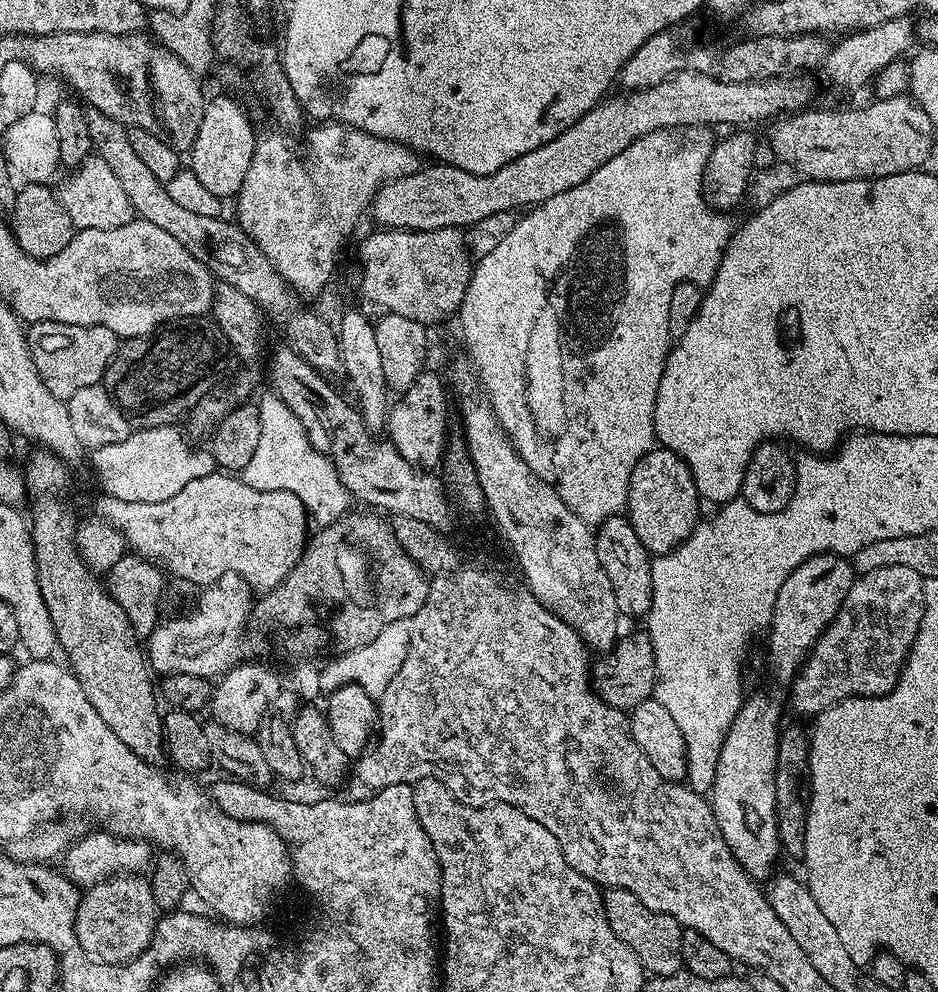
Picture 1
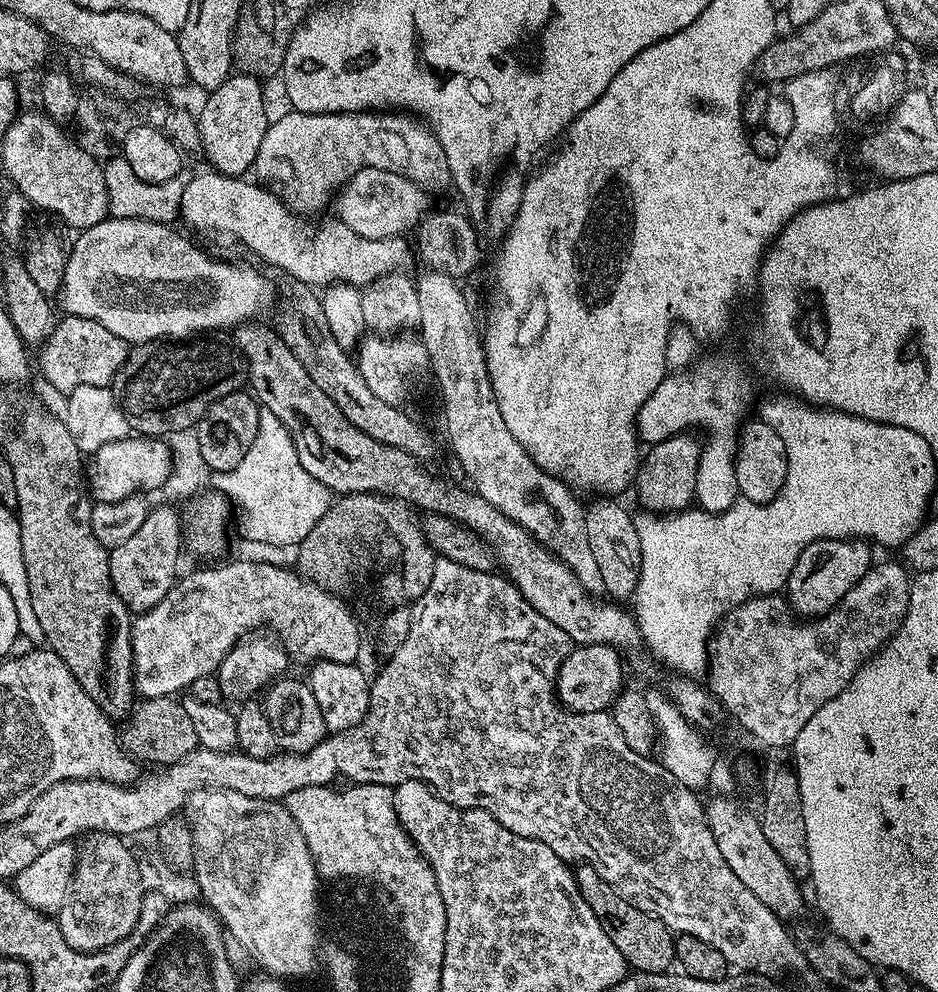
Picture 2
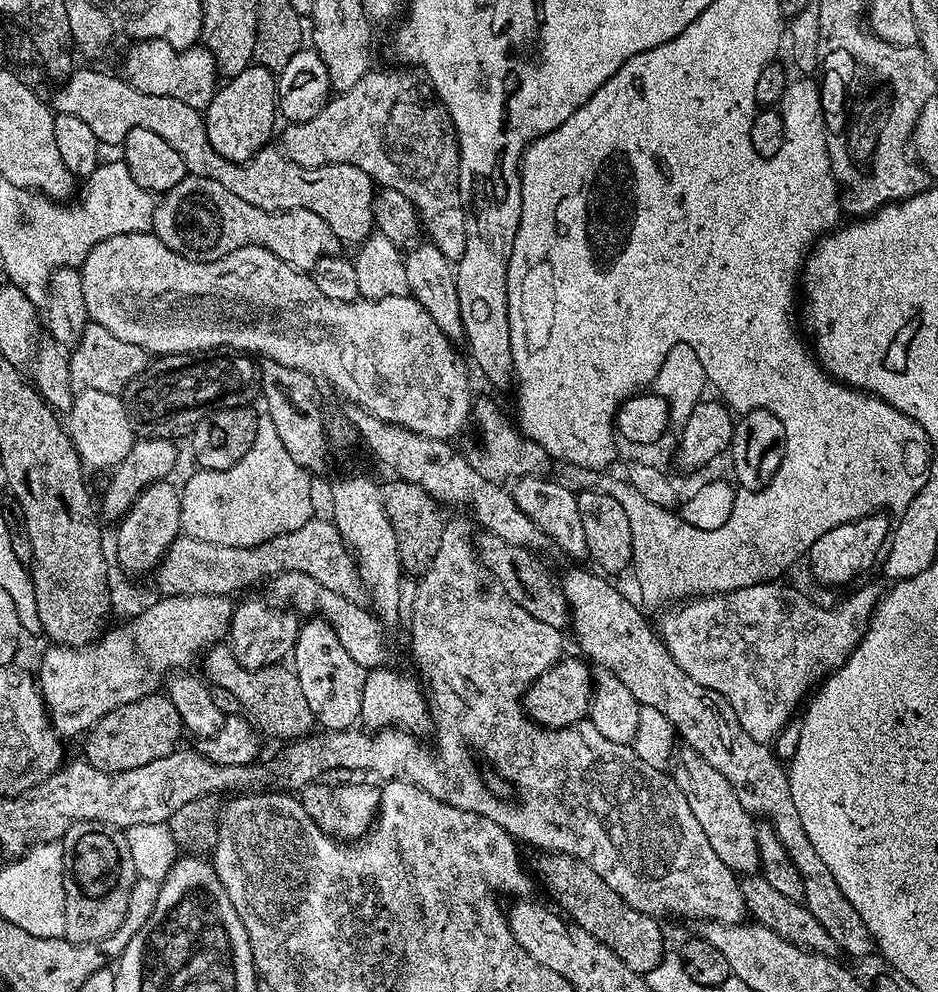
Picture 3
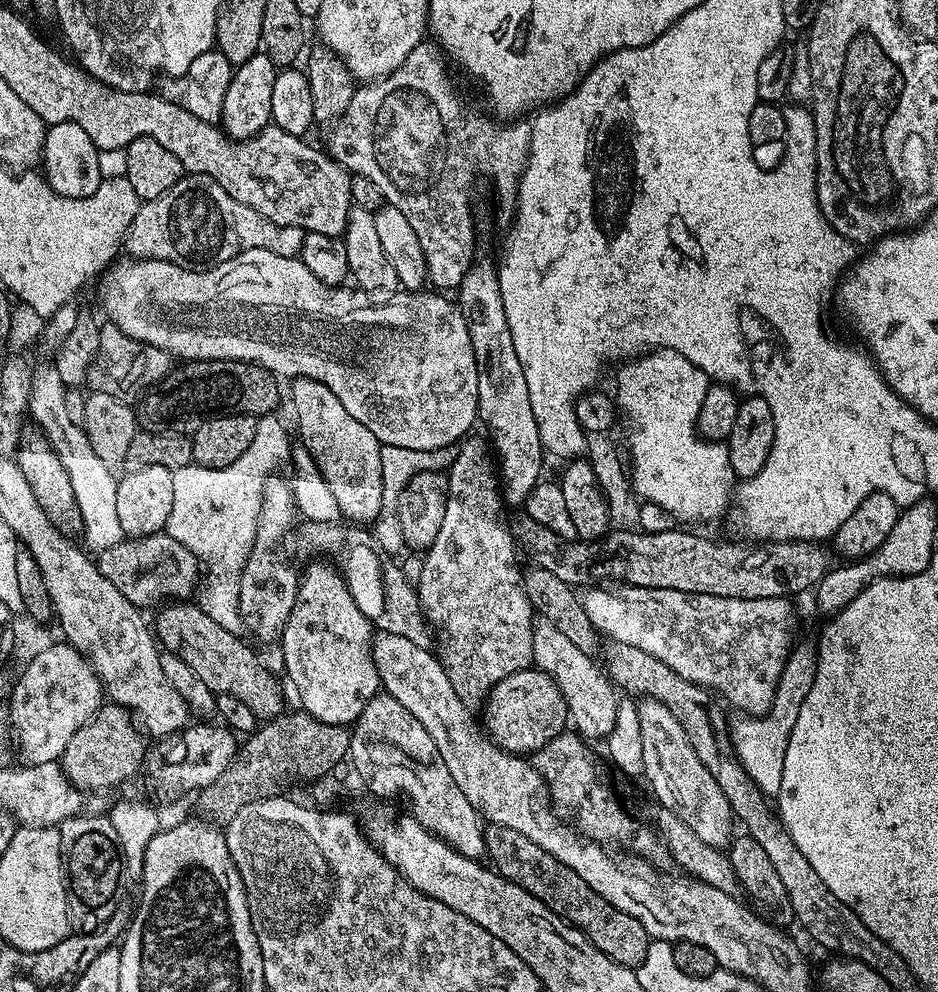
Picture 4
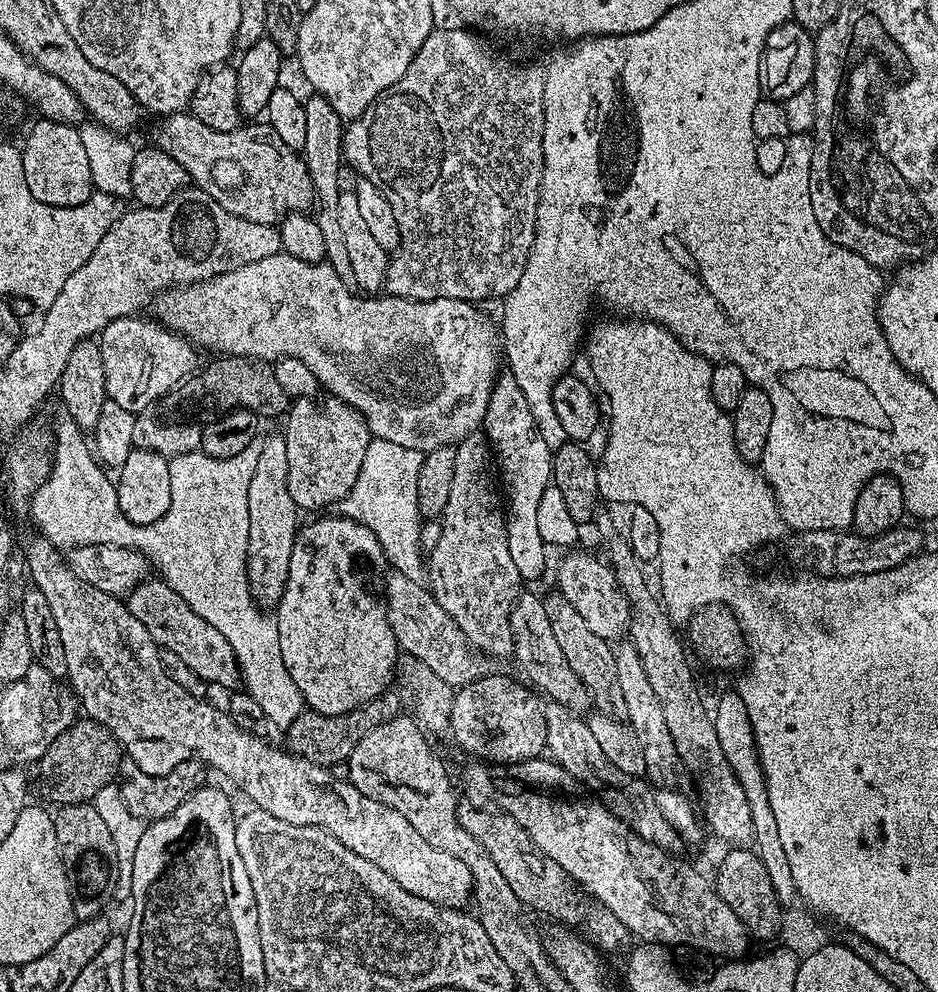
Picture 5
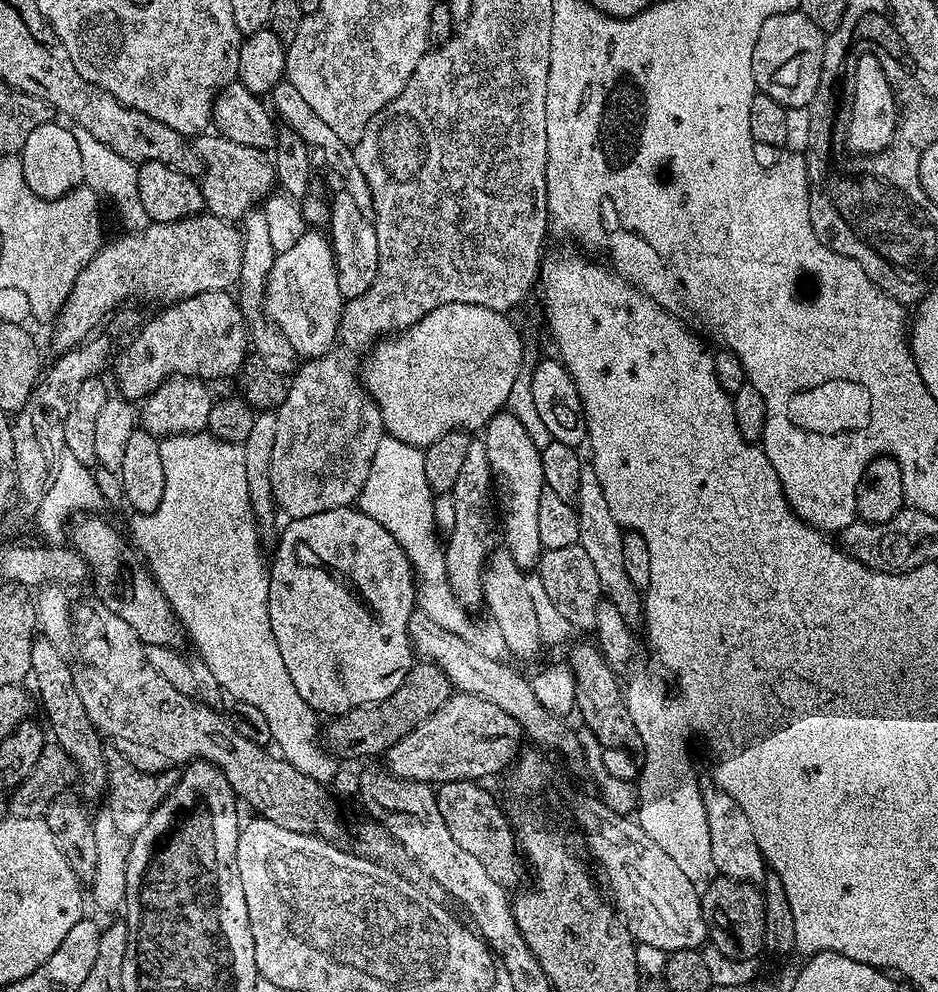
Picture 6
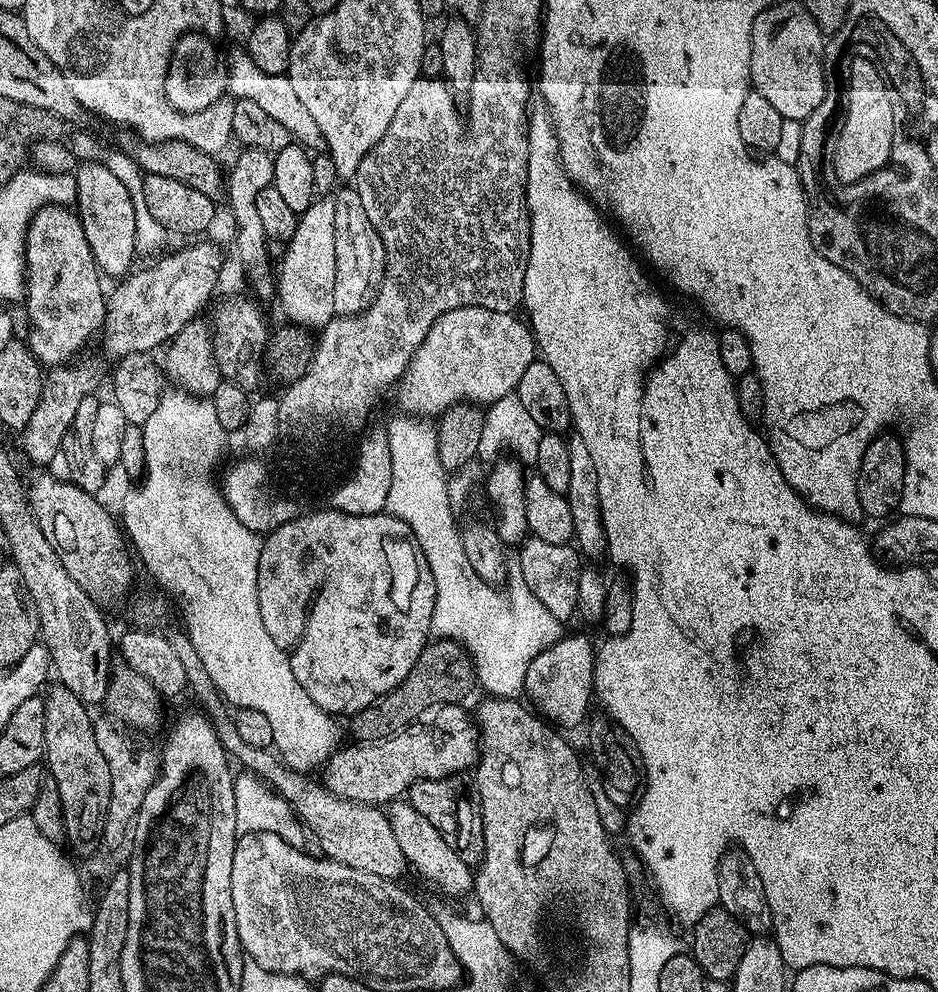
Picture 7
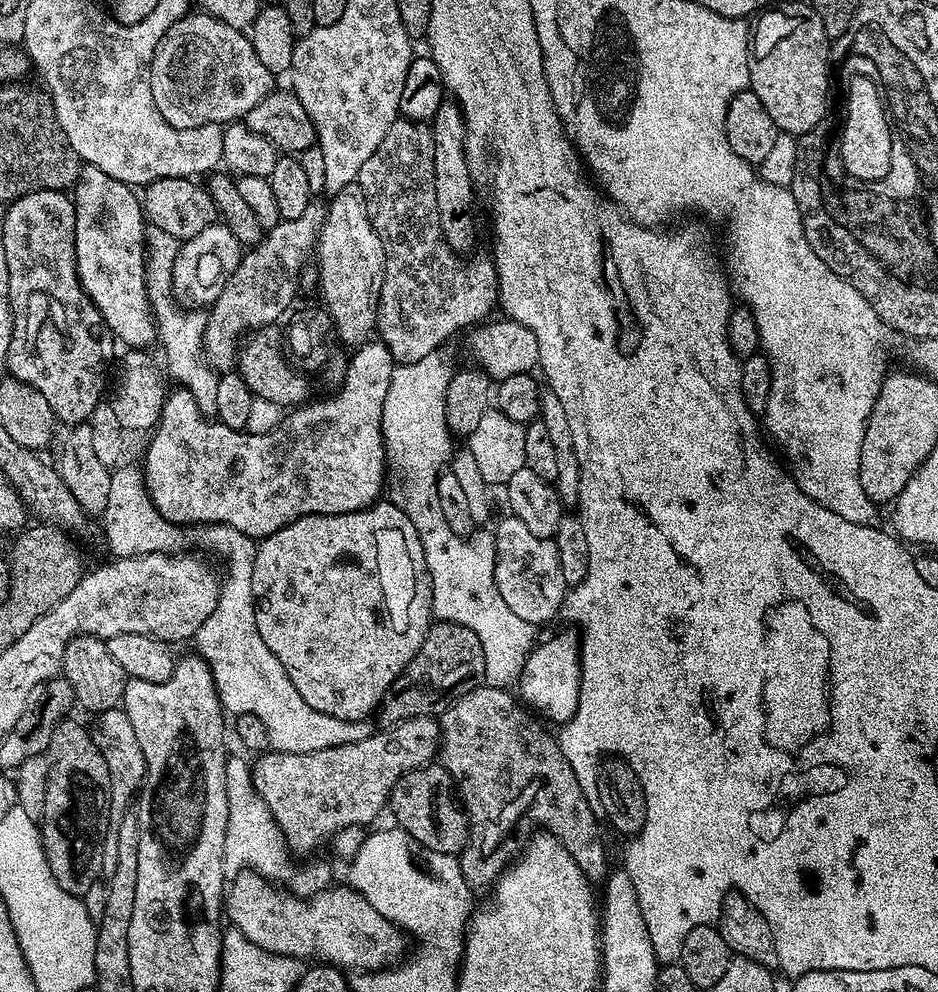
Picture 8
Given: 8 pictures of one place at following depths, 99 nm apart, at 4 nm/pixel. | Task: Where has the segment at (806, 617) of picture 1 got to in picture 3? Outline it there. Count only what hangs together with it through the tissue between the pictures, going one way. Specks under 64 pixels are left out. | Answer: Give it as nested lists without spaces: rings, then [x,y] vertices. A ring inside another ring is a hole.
[[[884,514],[863,516],[853,524],[826,530],[826,534],[822,534],[822,538],[818,538],[814,546],[810,546],[806,557],[806,565],[812,571],[813,578],[820,584],[848,584],[851,580],[859,581],[859,576],[870,571],[875,564],[877,567],[890,540],[890,520],[888,524],[886,517]]]

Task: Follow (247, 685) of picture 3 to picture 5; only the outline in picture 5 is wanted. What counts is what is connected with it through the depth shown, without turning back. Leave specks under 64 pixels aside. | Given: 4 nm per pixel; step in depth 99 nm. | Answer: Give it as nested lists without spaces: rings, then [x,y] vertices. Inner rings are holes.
[[[143,580],[126,597],[126,603],[130,614],[134,614],[134,618],[138,618],[142,626],[146,626],[156,647],[178,654],[178,658],[182,658],[182,662],[186,662],[186,666],[190,666],[190,670],[194,670],[194,674],[198,674],[205,685],[221,684],[227,690],[232,690],[241,683],[240,667],[236,664],[234,650],[226,642],[226,638],[222,638],[222,634],[218,634],[214,626],[198,618],[198,614],[194,614],[194,610],[186,606],[184,599],[165,580]]]

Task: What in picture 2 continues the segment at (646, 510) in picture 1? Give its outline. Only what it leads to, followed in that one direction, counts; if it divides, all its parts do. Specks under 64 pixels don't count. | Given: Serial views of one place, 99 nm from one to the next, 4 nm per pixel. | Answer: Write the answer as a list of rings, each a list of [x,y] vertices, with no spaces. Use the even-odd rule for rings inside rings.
[[[677,434],[666,438],[662,442],[651,445],[648,453],[643,453],[642,463],[634,476],[634,492],[644,499],[643,507],[656,513],[671,513],[673,510],[687,509],[696,494],[696,472],[700,469],[700,454],[702,451],[701,441],[696,441],[692,434]]]

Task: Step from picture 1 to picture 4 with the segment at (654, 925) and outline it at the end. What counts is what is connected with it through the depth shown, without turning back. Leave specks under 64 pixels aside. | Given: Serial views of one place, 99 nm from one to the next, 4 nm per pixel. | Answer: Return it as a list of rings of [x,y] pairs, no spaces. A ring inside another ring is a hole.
[[[488,824],[484,830],[484,850],[487,859],[492,859],[490,864],[495,871],[510,882],[522,886],[522,890],[534,894],[534,898],[554,910],[554,914],[584,931],[586,938],[594,942],[594,946],[598,946],[602,954],[633,970],[639,966],[642,958],[646,958],[650,937],[642,922],[610,906],[610,902],[606,902],[602,894],[590,890],[590,886],[586,886],[586,882],[582,882],[582,878],[574,870],[570,870],[570,866],[558,862],[554,854],[546,854],[546,850],[530,842],[526,834],[518,834],[518,830],[510,830],[506,826]]]

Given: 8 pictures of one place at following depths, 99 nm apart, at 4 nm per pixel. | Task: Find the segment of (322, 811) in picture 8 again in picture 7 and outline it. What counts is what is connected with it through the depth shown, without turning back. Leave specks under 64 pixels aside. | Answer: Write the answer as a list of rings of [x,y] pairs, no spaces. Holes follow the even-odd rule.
[[[443,704],[442,706],[430,706],[430,710],[422,710],[413,724],[406,725],[397,736],[391,736],[385,740],[379,740],[377,744],[349,743],[341,747],[328,763],[323,765],[322,784],[342,799],[353,800],[356,803],[388,806],[399,801],[400,796],[409,791],[412,785],[419,780],[437,780],[447,776],[455,777],[456,772],[464,772],[475,769],[476,762],[480,758],[480,729],[477,728],[475,719],[470,715],[469,709],[459,704]]]

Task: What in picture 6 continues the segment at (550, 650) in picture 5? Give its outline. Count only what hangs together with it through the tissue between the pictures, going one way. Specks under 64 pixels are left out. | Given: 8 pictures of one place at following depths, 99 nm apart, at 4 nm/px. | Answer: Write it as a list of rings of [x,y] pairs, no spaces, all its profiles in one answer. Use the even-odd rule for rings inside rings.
[[[496,550],[489,555],[484,565],[484,599],[483,603],[488,604],[487,615],[491,621],[497,624],[502,632],[505,644],[512,656],[516,655],[520,660],[532,660],[542,650],[542,643],[539,636],[538,614],[535,613],[533,599],[530,598],[530,590],[527,589],[527,575],[525,569],[519,568],[510,558],[507,550]]]

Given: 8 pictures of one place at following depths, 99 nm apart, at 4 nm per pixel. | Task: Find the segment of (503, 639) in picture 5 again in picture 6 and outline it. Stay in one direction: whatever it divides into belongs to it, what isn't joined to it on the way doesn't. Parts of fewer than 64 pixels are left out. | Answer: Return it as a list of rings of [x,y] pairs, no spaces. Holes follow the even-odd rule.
[[[473,439],[466,458],[462,461],[462,471],[458,482],[454,482],[451,494],[454,500],[455,525],[451,537],[446,540],[444,561],[448,584],[459,604],[465,609],[481,607],[484,599],[484,565],[490,553],[497,547],[498,536],[492,533],[492,508],[494,512],[494,477],[490,462],[486,458],[483,439]]]

